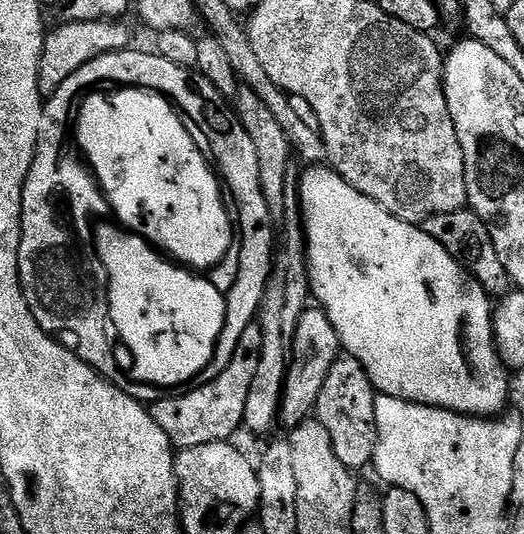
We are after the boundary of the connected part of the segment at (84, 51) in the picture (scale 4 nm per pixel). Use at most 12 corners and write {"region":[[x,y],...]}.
{"region":[[124,20],[67,23],[45,34],[39,91],[130,48]]}

